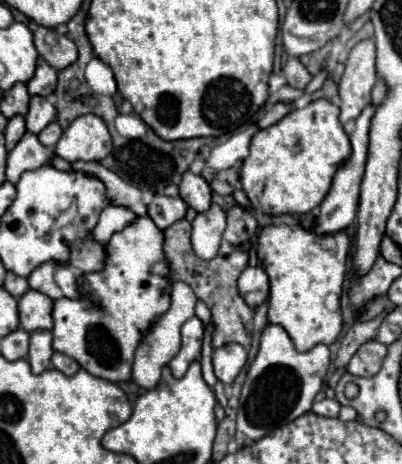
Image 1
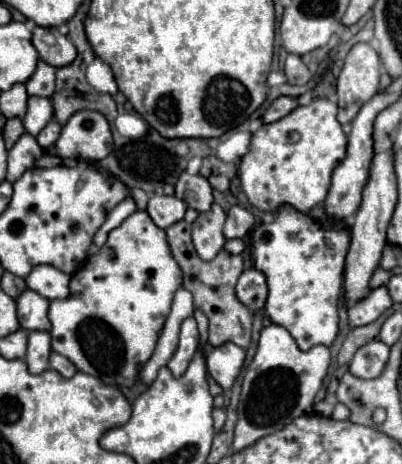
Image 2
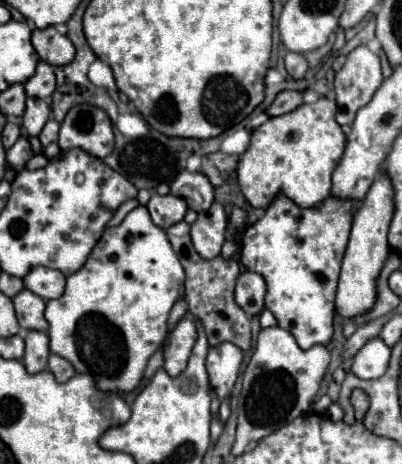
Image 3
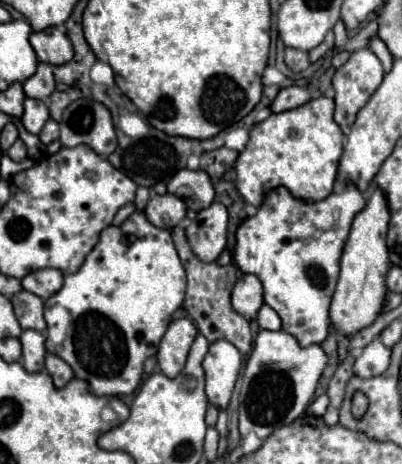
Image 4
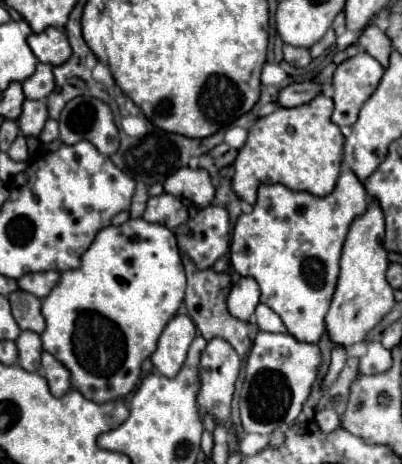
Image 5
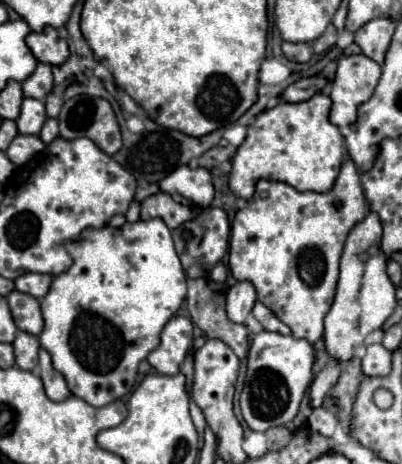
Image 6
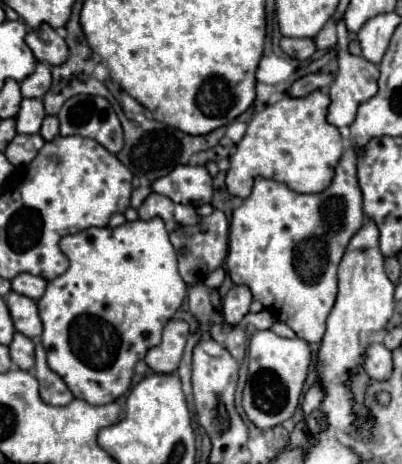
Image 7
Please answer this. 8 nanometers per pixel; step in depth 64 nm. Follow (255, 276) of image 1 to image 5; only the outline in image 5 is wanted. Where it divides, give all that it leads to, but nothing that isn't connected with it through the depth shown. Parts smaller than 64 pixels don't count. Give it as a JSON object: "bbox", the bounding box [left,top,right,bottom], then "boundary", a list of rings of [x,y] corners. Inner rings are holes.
{"bbox":[228,276,260,320],"boundary":[[[250,276],[240,278],[228,296],[228,310],[238,320],[248,320],[260,304],[260,286]]]}

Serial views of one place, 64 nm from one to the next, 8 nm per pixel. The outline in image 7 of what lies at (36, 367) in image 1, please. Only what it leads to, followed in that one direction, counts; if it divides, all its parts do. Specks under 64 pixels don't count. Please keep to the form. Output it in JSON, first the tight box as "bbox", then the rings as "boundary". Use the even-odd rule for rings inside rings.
{"bbox":[10,332,36,370],"boundary":[[[16,332],[12,344],[10,344],[10,356],[12,362],[20,368],[20,370],[32,370],[34,368],[34,346],[36,342],[20,332]]]}

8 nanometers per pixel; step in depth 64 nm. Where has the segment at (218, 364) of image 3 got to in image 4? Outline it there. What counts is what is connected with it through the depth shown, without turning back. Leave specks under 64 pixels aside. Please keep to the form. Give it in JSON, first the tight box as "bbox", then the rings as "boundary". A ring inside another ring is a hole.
{"bbox":[204,340,242,410],"boundary":[[[218,340],[210,346],[204,358],[206,396],[210,404],[216,404],[220,410],[228,408],[240,366],[242,366],[242,354],[234,344]]]}

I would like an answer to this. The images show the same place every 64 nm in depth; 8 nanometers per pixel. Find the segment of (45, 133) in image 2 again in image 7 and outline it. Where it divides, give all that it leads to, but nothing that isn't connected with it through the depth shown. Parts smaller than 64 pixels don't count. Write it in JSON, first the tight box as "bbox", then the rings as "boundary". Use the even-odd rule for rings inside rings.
{"bbox":[40,116,60,142],"boundary":[[[46,116],[46,118],[44,118],[44,124],[42,124],[42,128],[40,128],[40,136],[48,142],[48,140],[56,138],[58,132],[60,132],[58,118],[56,118],[56,116]]]}

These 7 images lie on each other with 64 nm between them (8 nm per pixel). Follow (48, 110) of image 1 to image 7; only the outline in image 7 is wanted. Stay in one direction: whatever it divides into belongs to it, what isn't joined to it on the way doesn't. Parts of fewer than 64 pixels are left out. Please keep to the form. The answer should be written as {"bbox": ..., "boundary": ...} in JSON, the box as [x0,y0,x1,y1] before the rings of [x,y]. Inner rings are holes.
{"bbox":[16,98,46,134],"boundary":[[[24,98],[20,104],[20,112],[16,116],[16,130],[20,134],[36,134],[40,132],[44,118],[46,118],[46,112],[44,112],[42,100]]]}

